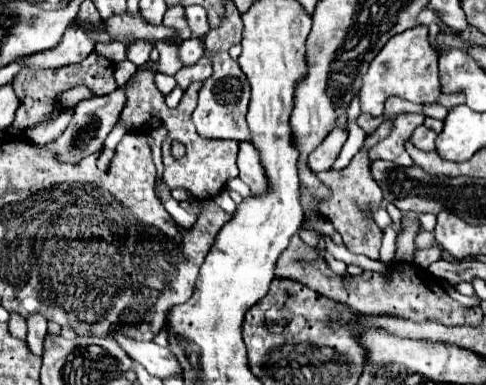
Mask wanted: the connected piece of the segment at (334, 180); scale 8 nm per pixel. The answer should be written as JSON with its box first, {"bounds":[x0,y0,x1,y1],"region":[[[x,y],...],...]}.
{"bounds":[317,97,423,259],"region":[[[395,97],[393,99],[387,99],[385,101],[385,123],[381,123],[381,127],[377,127],[371,135],[367,135],[361,151],[351,159],[351,163],[345,167],[345,169],[329,169],[329,171],[323,171],[323,173],[317,173],[317,177],[331,187],[333,191],[333,197],[329,199],[329,203],[325,201],[321,205],[321,215],[325,219],[329,219],[335,229],[341,233],[343,241],[345,241],[345,247],[351,251],[351,253],[363,253],[367,255],[369,259],[379,259],[379,249],[381,249],[381,237],[383,237],[383,231],[377,229],[375,221],[373,221],[373,209],[381,207],[383,205],[383,195],[381,195],[381,189],[379,185],[373,181],[371,173],[369,173],[369,147],[373,147],[375,143],[379,143],[381,139],[385,139],[385,135],[389,135],[389,119],[393,119],[393,115],[401,115],[401,113],[423,113],[423,105],[415,105],[415,103],[409,103],[401,97]]]}

